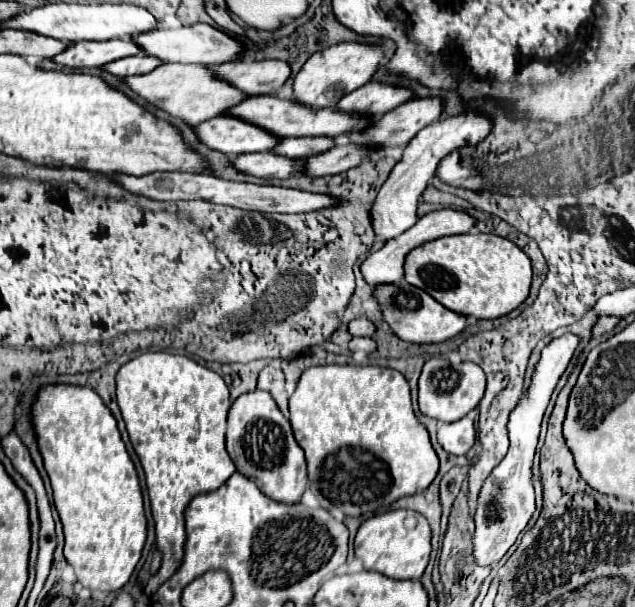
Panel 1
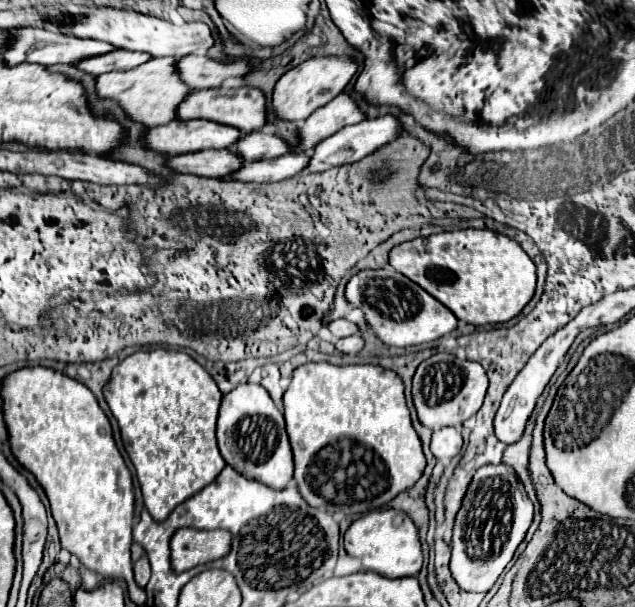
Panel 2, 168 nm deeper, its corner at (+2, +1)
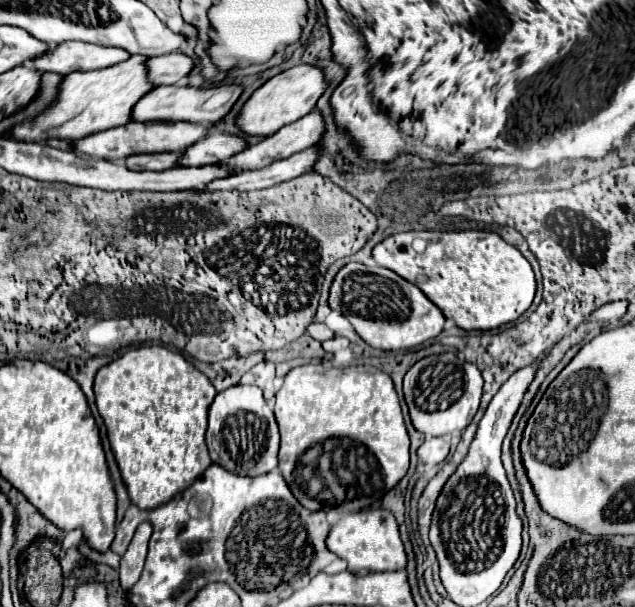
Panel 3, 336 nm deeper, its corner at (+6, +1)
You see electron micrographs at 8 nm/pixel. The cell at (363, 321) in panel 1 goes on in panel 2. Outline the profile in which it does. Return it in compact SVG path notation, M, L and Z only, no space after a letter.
M332 320L328 324L328 330L336 336L336 338L346 338L346 336L352 336L358 332L358 326L348 322L348 320Z

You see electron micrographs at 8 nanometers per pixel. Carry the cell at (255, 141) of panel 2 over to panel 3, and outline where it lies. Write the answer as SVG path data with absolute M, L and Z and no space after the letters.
M214 130L206 138L202 138L198 144L184 150L182 164L184 166L220 164L220 162L228 160L230 156L236 156L238 152L242 152L246 148L248 148L248 142L244 138Z

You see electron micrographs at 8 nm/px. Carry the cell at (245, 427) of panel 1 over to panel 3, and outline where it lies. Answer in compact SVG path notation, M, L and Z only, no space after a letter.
M230 386L216 394L208 410L206 444L214 464L238 476L262 476L278 468L278 424L258 386Z

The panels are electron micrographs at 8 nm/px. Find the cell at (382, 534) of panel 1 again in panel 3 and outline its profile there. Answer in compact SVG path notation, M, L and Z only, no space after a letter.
M366 508L362 512L352 512L344 516L328 534L328 548L348 562L350 572L392 572L404 570L408 564L404 544L400 540L400 530L396 518L390 510Z

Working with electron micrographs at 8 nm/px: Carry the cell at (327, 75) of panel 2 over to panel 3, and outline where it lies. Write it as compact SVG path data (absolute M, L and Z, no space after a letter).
M300 64L290 70L284 70L278 76L270 78L266 84L262 84L250 96L250 100L244 104L244 108L238 116L238 126L242 132L246 132L250 136L270 136L270 134L278 132L282 126L292 124L292 122L300 120L302 116L306 116L308 112L312 112L318 98L326 92L328 84L330 82L326 80L324 72L312 64Z

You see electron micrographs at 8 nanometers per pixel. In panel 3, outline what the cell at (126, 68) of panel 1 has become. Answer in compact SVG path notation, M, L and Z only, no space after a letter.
M62 42L54 48L54 52L48 52L48 56L40 56L38 60L34 60L34 64L40 72L56 72L66 76L78 70L108 68L128 58L130 54L122 48L106 48L86 42Z

